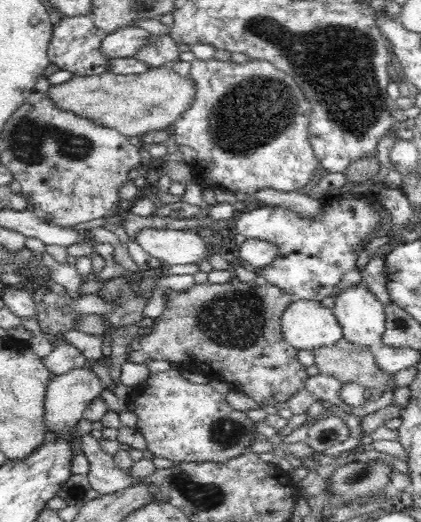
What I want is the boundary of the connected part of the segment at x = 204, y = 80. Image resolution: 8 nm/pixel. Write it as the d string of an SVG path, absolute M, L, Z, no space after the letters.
M214 57L211 59L193 59L190 68L191 80L198 85L197 95L191 102L190 109L183 113L182 117L175 122L175 127L172 129L173 143L175 145L189 145L197 151L197 161L191 165L196 178L197 184L201 187L214 189L227 189L231 193L255 194L259 190L277 190L280 193L291 194L291 191L297 191L301 187L305 187L311 181L311 175L317 173L321 169L321 164L317 156L314 154L314 148L310 142L310 118L313 115L313 106L310 100L306 98L304 92L299 85L295 84L295 79L275 67L273 63L263 59L249 59L246 63L237 64L232 59L227 61L217 60Z

